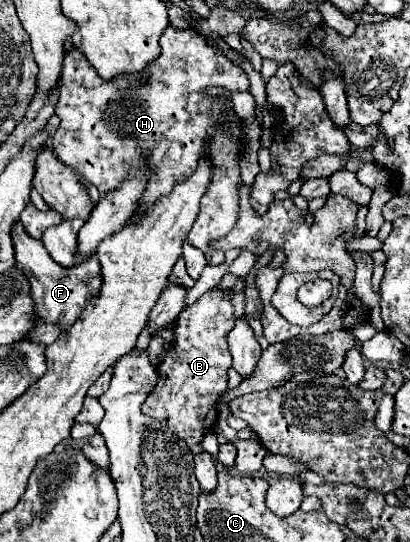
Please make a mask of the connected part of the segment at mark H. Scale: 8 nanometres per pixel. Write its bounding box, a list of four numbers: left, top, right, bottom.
[52,26,250,254]

